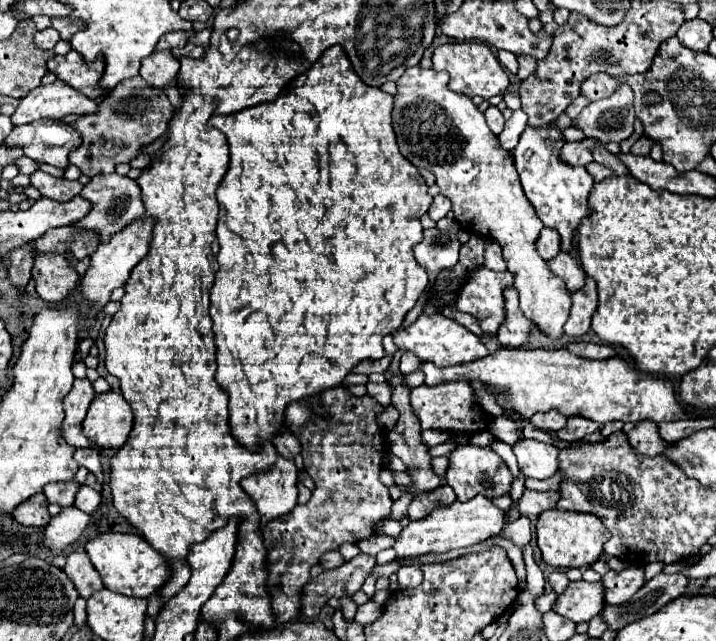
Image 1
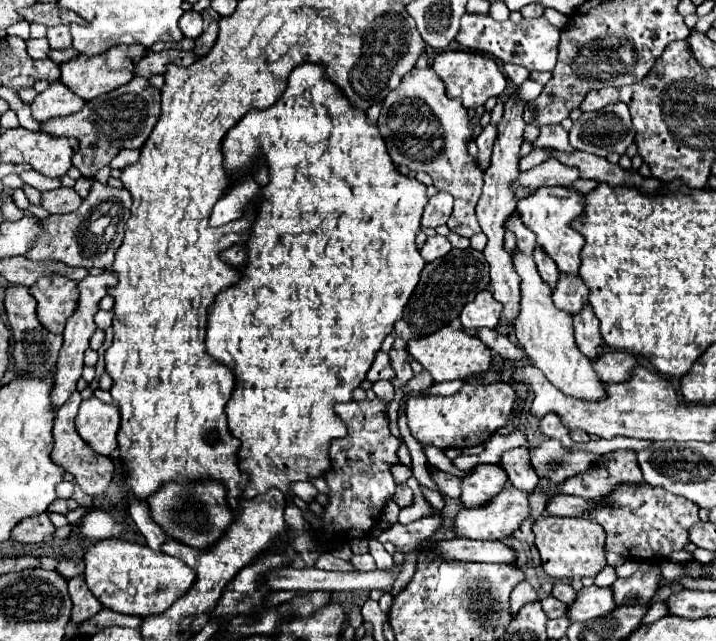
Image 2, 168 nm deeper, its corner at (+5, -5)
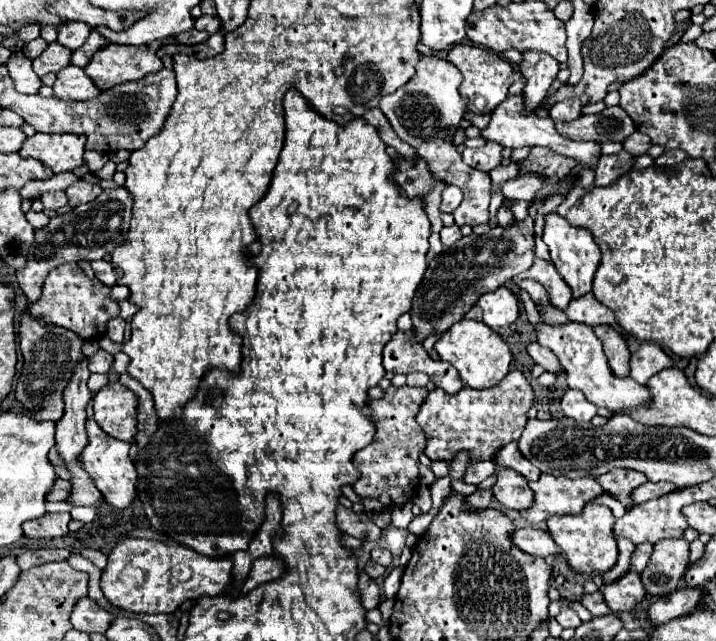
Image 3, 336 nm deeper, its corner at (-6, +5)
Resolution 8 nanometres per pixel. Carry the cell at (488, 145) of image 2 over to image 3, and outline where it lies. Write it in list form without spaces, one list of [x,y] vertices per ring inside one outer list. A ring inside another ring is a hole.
[[[490,141],[482,149],[464,149],[462,157],[466,165],[472,165],[474,169],[490,173],[502,161],[502,145],[496,145],[494,141]]]

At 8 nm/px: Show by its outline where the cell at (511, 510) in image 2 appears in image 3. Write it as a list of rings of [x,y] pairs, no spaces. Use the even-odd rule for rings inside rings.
[[[542,475],[528,485],[536,493],[536,505],[528,513],[522,513],[522,517],[530,523],[544,523],[552,515],[576,515],[604,493],[594,477],[568,479]]]

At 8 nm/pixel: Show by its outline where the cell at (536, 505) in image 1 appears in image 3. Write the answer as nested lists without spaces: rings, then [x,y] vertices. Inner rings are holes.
[[[660,481],[660,483],[644,483],[640,485],[636,491],[634,491],[634,501],[636,503],[644,503],[644,501],[650,501],[650,499],[658,499],[662,495],[668,495],[672,491],[678,491],[682,487],[678,485],[672,485],[670,481]]]

